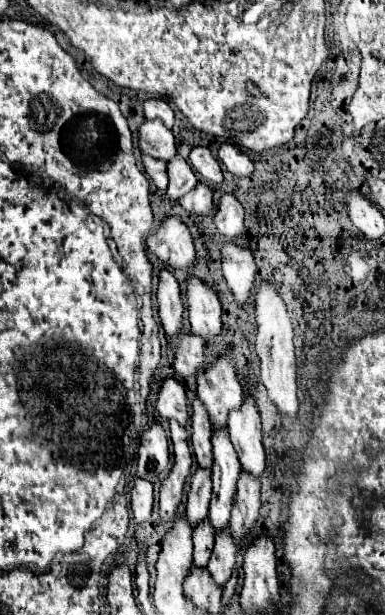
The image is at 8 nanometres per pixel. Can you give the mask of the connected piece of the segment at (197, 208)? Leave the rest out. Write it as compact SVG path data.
M201 181L193 187L193 191L183 195L179 199L179 203L181 203L181 207L185 211L197 213L197 215L205 215L205 213L215 209L215 205L213 205L213 191L205 183L201 183Z

